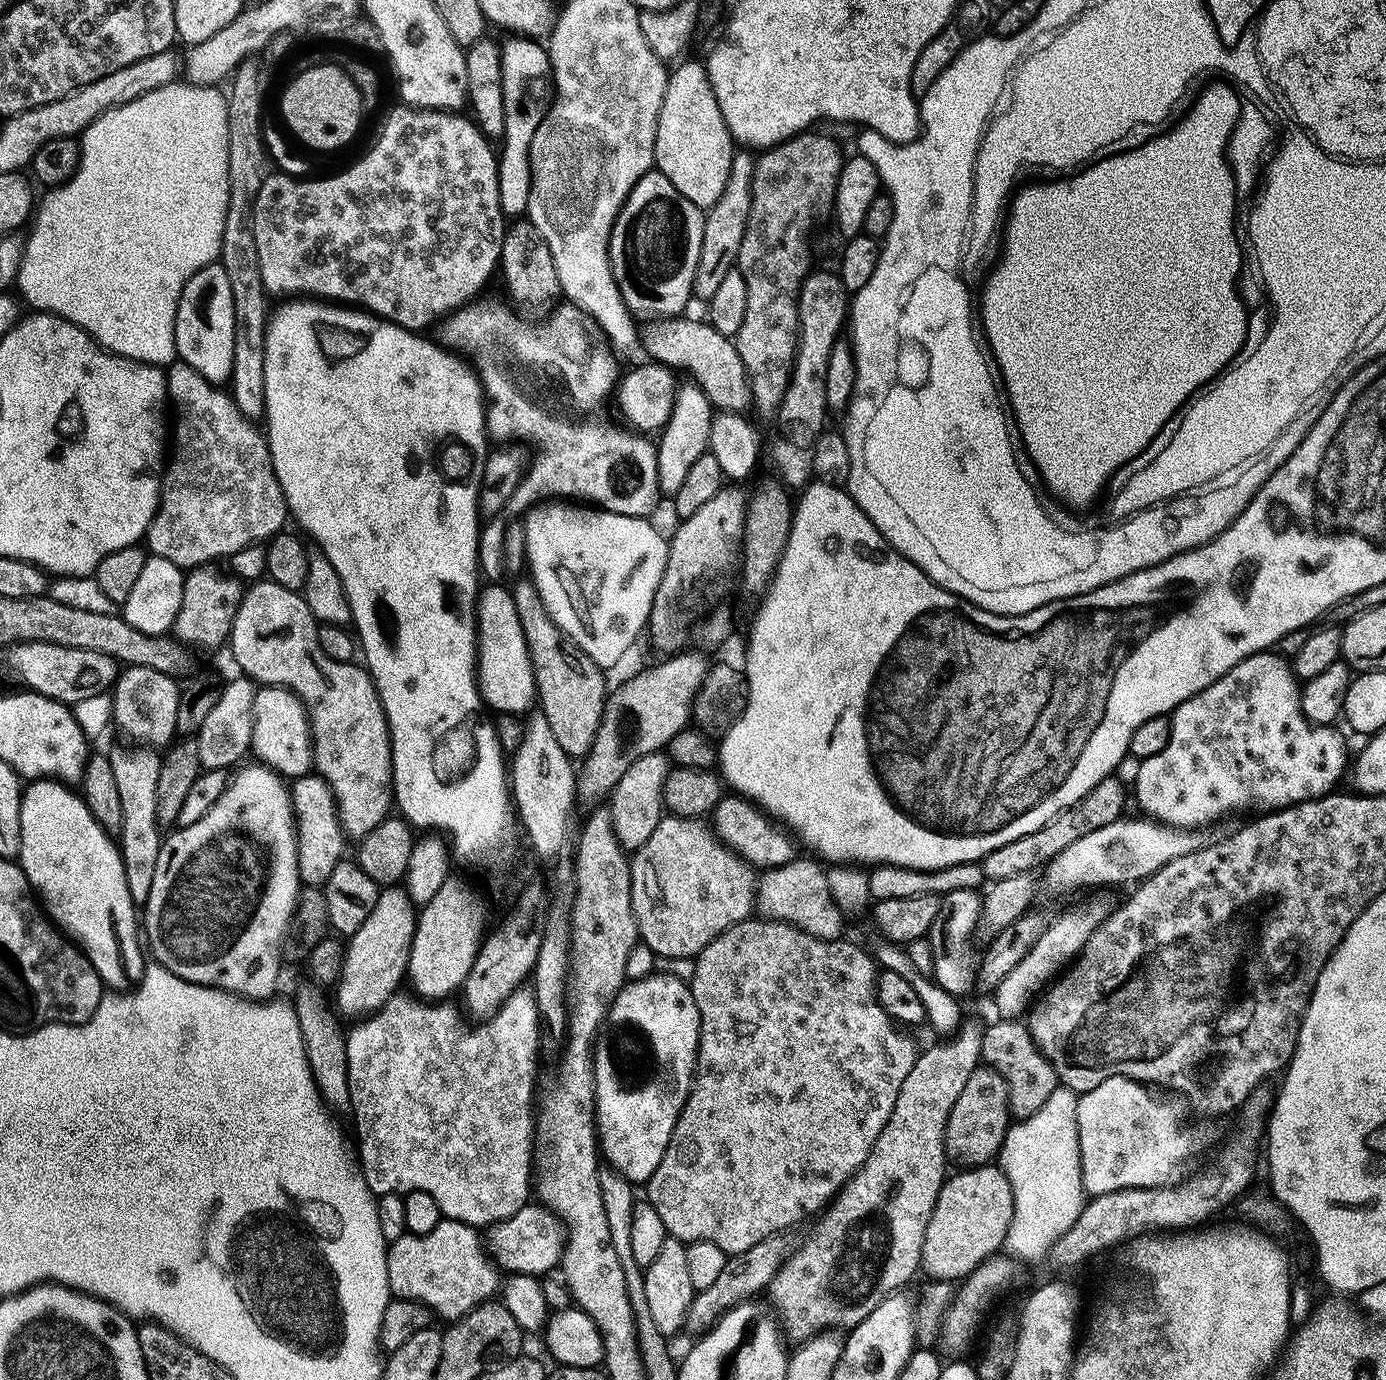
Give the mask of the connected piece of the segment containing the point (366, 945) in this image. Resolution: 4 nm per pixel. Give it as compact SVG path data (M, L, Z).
M381 887L378 902L374 902L374 910L370 910L370 918L366 918L366 922L352 933L344 949L340 978L334 985L334 1008L341 1017L371 1016L391 996L397 995L399 988L396 987L405 983L408 974L417 915L417 909L403 887Z

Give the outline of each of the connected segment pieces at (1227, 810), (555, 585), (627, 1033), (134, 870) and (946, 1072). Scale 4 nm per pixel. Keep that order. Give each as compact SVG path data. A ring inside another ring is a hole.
M1265 650L1248 656L1238 666L1234 666L1222 678L1218 678L1206 690L1186 698L1186 702L1179 704L1170 713L1171 724L1169 726L1169 741L1158 754L1146 757L1139 761L1140 769L1136 772L1136 800L1145 817L1151 818L1161 824L1169 824L1172 828L1190 828L1193 830L1207 829L1207 824L1215 822L1219 816L1228 816L1231 812L1240 812L1243 808L1260 808L1256 810L1275 810L1277 808L1289 808L1291 804L1300 804L1304 800L1316 800L1319 796L1327 796L1332 788L1340 780L1340 775L1345 775L1349 767L1350 758L1344 754L1344 736L1336 726L1317 726L1304 716L1300 705L1301 681L1293 672L1293 665L1283 660L1276 650Z
M541 502L534 508L528 509L522 517L522 523L526 530L526 568L530 573L530 579L538 586L538 594L554 622L570 637L581 650L589 656L598 667L611 670L624 655L632 648L632 643L645 631L648 615L654 602L654 594L658 590L658 582L662 582L662 574L666 570L668 561L668 540L658 529L652 525L651 519L643 516L623 516L606 512L599 506L581 506L576 502Z
M656 972L643 976L641 980L625 983L608 1005L608 1014L602 1031L595 1037L592 1053L596 1088L596 1135L603 1159L633 1186L647 1182L654 1170L658 1170L662 1154L666 1154L676 1119L680 1117L688 1092L692 1089L699 1041L698 1006L692 997L691 987L676 976Z
M148 746L124 747L128 748L116 748L108 756L110 766L114 766L114 778L118 785L118 794L122 797L122 826L118 833L118 847L120 856L124 860L126 886L130 890L130 898L133 904L143 906L150 898L150 886L154 886L154 870L158 866L158 854L162 843L162 830L154 818L154 805L158 802L154 790L158 790L158 770L162 756L159 751Z
M968 1018L952 1035L941 1039L941 1044L932 1044L925 1052L923 1049L917 1055L914 1066L910 1066L910 1074L902 1078L898 1098L894 1098L894 1110L890 1110L890 1118L886 1126L882 1126L882 1134L878 1134L866 1162L862 1162L862 1166L852 1173L851 1178L832 1197L827 1207L819 1213L812 1233L801 1244L797 1243L793 1247L792 1255L776 1271L776 1276L766 1289L766 1297L768 1296L769 1300L767 1303L778 1321L781 1333L789 1341L792 1339L796 1340L794 1342L803 1342L820 1332L829 1330L851 1330L887 1296L901 1291L905 1287L903 1284L910 1283L915 1272L921 1271L920 1255L922 1238L926 1234L926 1222L930 1222L934 1202L946 1179L946 1171L944 1172L946 1122L950 1118L950 1110L958 1094L962 1094L962 1089L966 1087L966 1078L970 1078L975 1068L981 1067L983 1033L984 1028ZM890 1220L896 1222L898 1240L912 1242L914 1238L914 1256L908 1256L906 1262L890 1262L890 1278L876 1278L874 1284L870 1286L872 1274L890 1242Z

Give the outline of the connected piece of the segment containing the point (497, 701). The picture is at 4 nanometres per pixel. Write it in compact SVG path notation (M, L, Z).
M500 582L485 583L476 597L476 671L481 701L496 712L516 716L519 712L527 713L538 697L526 638L518 623L518 610L511 591L504 586Z

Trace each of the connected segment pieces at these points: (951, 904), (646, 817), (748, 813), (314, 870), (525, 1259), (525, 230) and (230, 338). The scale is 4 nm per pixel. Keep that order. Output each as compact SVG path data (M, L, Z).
M975 888L945 892L940 897L938 918L934 918L934 926L926 937L932 947L935 982L957 998L964 998L968 991L973 991L976 983L978 952L972 949L972 940L976 936L976 924L980 921L981 901L981 893Z
M652 753L638 758L620 778L608 798L608 809L615 836L625 851L633 852L646 842L664 815L664 782L668 776L670 761L665 753Z
M739 794L721 796L718 806L710 813L710 827L716 837L736 856L741 856L753 869L767 870L786 866L786 862L797 859L797 841L787 827L773 820L764 809Z
M315 774L297 776L291 781L292 811L298 821L298 843L300 845L300 878L305 885L319 888L334 874L334 866L345 859L344 827L336 813L336 798L330 786Z
M529 1202L520 1207L518 1214L510 1214L510 1218L487 1225L482 1239L488 1255L505 1273L540 1278L559 1265L560 1255L564 1253L566 1229L559 1216L539 1203Z
M526 218L515 219L506 229L503 246L500 251L500 275L502 274L511 303L538 310L551 307L560 297L560 279L550 248L542 238L540 231Z
M218 262L207 264L190 278L190 282L186 282L176 311L174 338L177 357L183 363L194 366L194 370L198 370L202 378L221 386L231 381L234 366L234 298L230 294L230 278L226 278L226 270Z

